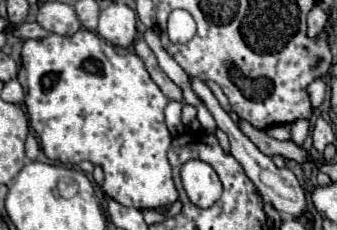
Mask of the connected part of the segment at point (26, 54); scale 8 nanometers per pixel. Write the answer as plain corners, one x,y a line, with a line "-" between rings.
81,28
71,36
49,34
41,40
25,40
21,50
21,68
17,80
25,88
25,106
33,130
39,134
45,156
61,164
79,164
89,160
103,168
103,190
123,206
167,208
177,200
177,190
167,162
171,136
163,120
169,98
147,74
135,52
117,52
95,32

